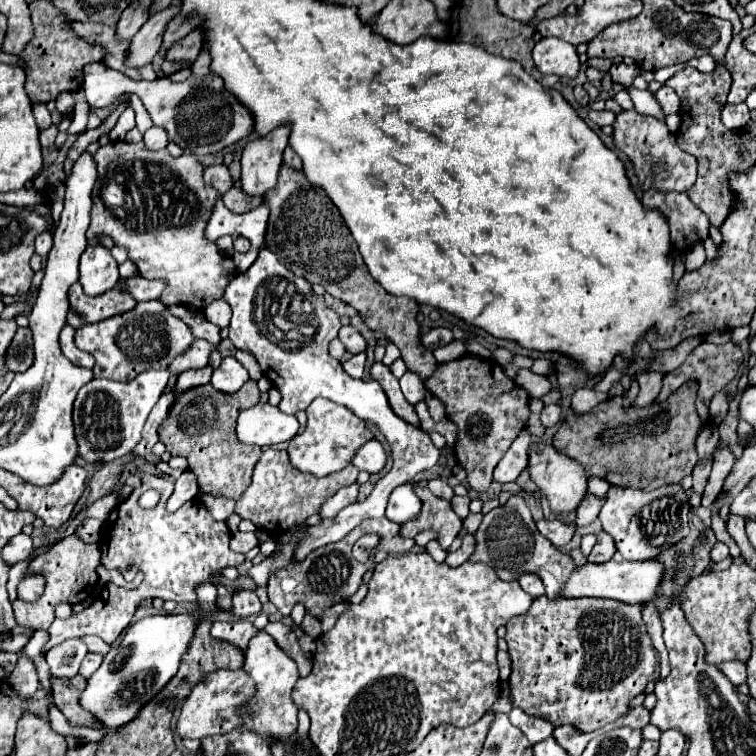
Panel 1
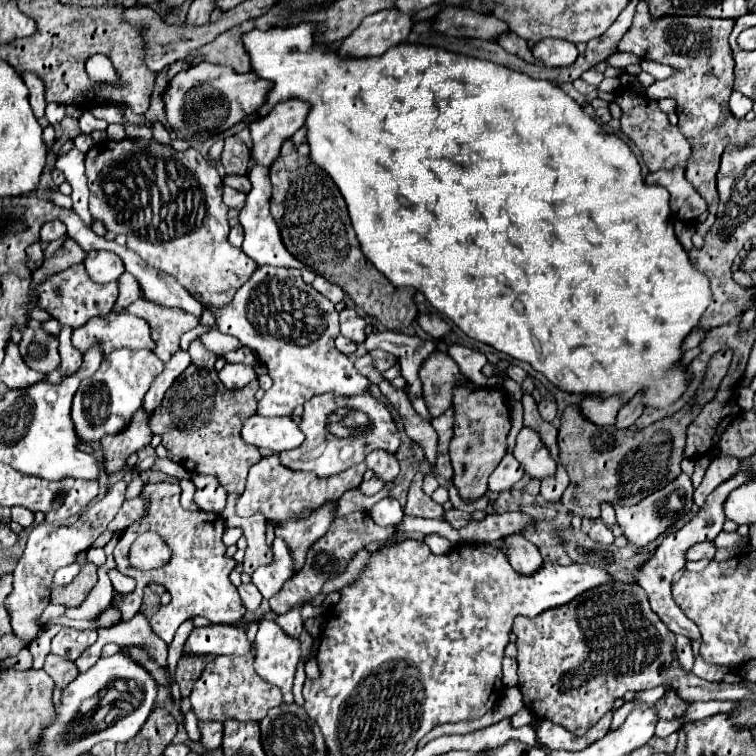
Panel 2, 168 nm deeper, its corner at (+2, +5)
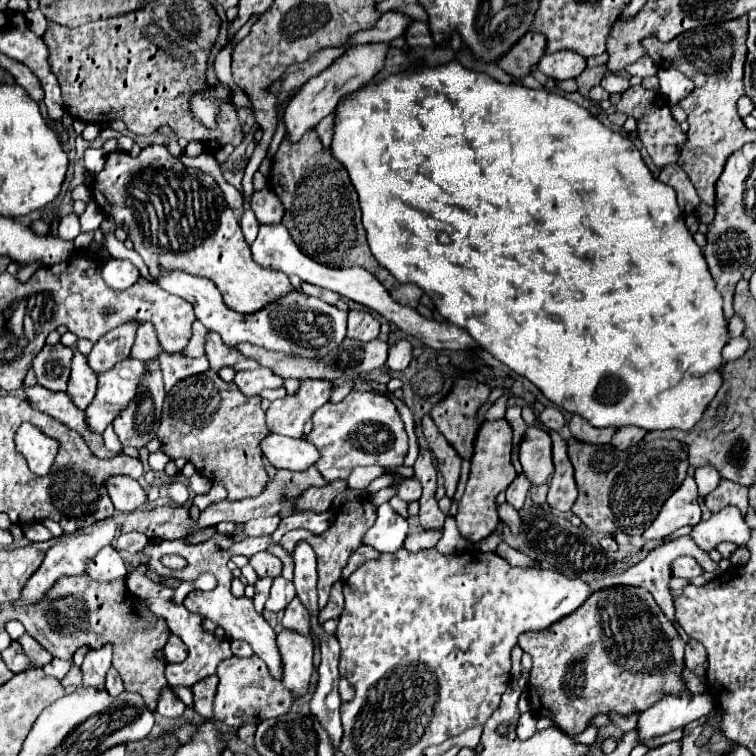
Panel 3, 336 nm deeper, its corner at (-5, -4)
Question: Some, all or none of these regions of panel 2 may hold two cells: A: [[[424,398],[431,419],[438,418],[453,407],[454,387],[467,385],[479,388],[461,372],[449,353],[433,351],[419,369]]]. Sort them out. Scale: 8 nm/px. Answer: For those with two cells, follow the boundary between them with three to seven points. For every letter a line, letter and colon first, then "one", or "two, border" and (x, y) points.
A: one

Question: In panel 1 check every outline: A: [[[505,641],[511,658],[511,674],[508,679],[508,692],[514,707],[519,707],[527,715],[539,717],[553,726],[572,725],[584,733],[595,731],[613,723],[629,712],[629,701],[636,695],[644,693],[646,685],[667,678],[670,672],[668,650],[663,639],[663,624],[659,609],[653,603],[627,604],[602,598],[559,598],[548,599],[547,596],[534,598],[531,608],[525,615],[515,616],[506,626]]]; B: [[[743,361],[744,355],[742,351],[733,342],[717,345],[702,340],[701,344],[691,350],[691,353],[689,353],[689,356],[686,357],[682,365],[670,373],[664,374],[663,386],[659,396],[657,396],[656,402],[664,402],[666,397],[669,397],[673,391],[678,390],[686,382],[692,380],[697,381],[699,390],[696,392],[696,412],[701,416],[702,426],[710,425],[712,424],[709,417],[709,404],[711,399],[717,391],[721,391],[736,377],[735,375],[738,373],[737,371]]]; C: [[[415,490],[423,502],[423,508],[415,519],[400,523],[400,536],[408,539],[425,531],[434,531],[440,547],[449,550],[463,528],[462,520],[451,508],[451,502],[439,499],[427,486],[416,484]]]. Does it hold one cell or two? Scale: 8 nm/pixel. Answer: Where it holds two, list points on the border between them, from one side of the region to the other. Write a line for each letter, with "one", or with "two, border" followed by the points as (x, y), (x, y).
A: two, border (642, 604), (641, 618), (646, 633), (659, 657), (660, 679)
B: one
C: one

